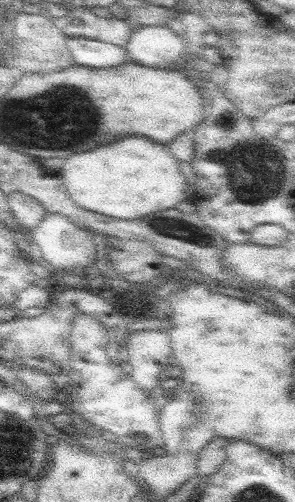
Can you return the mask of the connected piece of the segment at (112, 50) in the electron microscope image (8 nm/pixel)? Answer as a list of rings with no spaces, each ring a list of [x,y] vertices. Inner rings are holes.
[[[68,37],[67,45],[71,50],[74,63],[80,66],[107,69],[128,62],[125,46],[86,37]]]

